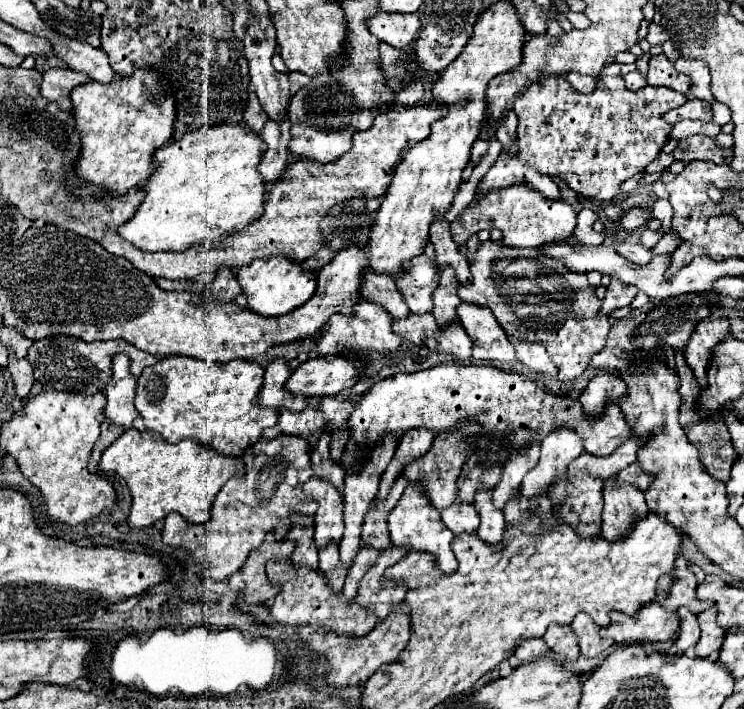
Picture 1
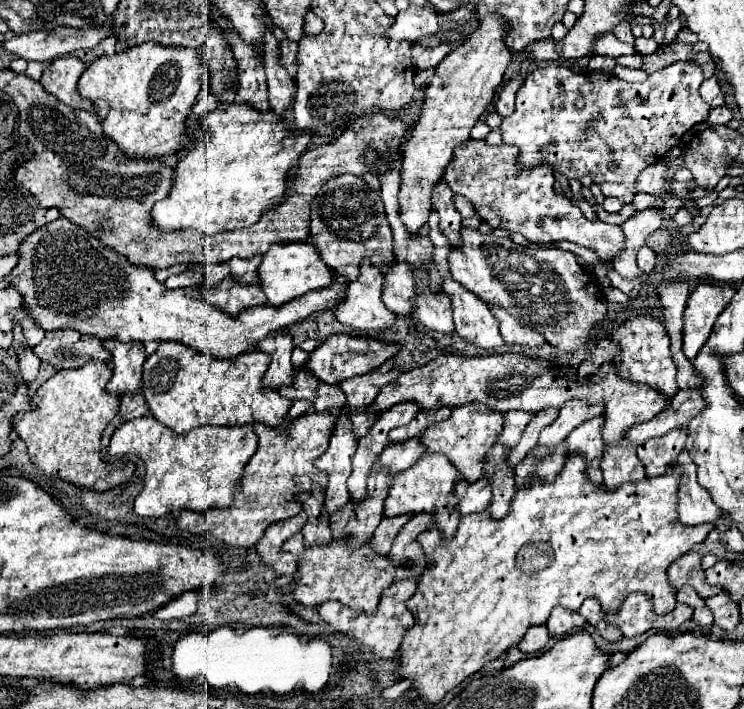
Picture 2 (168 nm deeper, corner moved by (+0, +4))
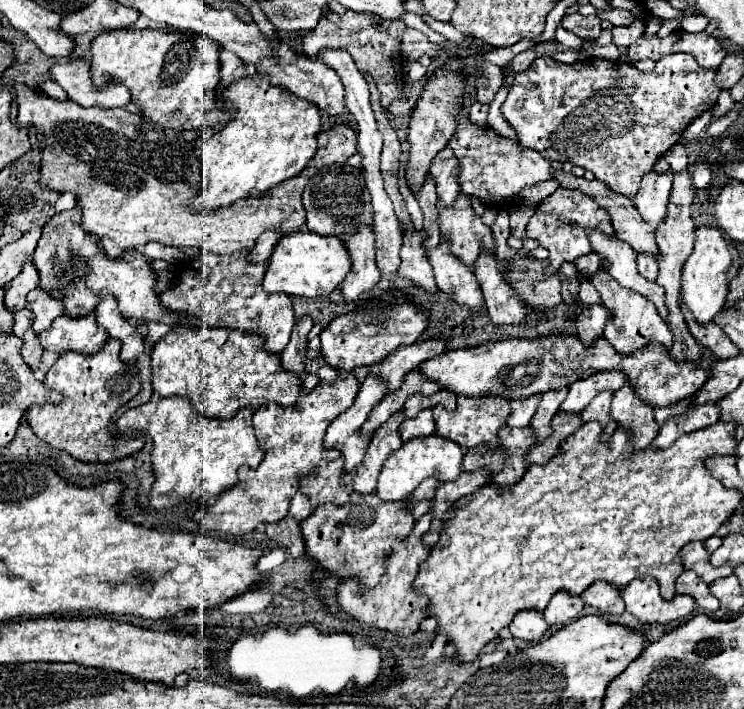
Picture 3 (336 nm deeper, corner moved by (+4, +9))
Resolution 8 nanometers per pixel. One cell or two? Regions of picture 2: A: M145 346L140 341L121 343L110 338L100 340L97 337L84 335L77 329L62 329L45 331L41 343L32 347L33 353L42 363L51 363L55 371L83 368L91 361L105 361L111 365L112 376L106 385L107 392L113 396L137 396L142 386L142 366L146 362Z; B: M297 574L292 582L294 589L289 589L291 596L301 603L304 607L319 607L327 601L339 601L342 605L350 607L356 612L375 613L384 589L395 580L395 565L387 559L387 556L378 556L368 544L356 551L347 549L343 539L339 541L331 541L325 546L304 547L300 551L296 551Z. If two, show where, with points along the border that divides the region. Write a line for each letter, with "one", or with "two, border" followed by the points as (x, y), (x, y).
A: two, border (103, 340), (101, 344), (111, 355), (111, 365)
B: one

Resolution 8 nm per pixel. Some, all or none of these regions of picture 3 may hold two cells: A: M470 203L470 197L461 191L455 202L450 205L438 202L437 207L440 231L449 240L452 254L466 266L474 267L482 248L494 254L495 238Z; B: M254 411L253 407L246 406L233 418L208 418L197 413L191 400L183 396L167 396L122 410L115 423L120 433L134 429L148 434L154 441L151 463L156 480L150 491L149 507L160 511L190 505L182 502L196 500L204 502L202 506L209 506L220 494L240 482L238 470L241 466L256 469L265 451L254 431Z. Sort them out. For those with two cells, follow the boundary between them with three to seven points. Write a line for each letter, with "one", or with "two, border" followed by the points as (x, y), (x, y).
A: one
B: one

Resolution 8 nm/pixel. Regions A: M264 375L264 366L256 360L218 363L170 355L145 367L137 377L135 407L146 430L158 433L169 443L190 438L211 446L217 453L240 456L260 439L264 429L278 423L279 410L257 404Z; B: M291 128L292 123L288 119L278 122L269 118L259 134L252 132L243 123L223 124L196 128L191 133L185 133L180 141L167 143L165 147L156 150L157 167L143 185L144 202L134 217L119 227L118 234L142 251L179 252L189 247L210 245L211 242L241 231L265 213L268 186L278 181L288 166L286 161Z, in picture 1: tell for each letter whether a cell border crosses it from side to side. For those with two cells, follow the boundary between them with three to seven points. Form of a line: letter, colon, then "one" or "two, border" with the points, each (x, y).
A: one
B: two, border (259, 133), (265, 149), (261, 154), (257, 169), (268, 185)

